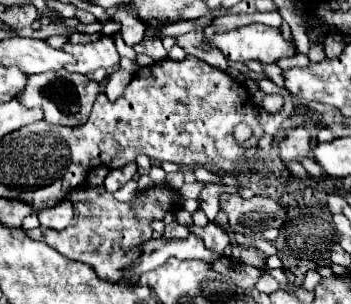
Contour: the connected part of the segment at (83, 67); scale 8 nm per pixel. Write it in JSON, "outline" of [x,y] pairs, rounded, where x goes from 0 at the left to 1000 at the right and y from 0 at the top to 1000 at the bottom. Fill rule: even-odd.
{"outline":[[[293,118],[276,138],[254,138],[254,145],[188,141],[177,161],[214,191],[214,211],[202,211],[208,224],[188,224],[197,237],[254,243],[276,224],[322,230],[339,211],[339,178],[328,164],[316,118]]]}

